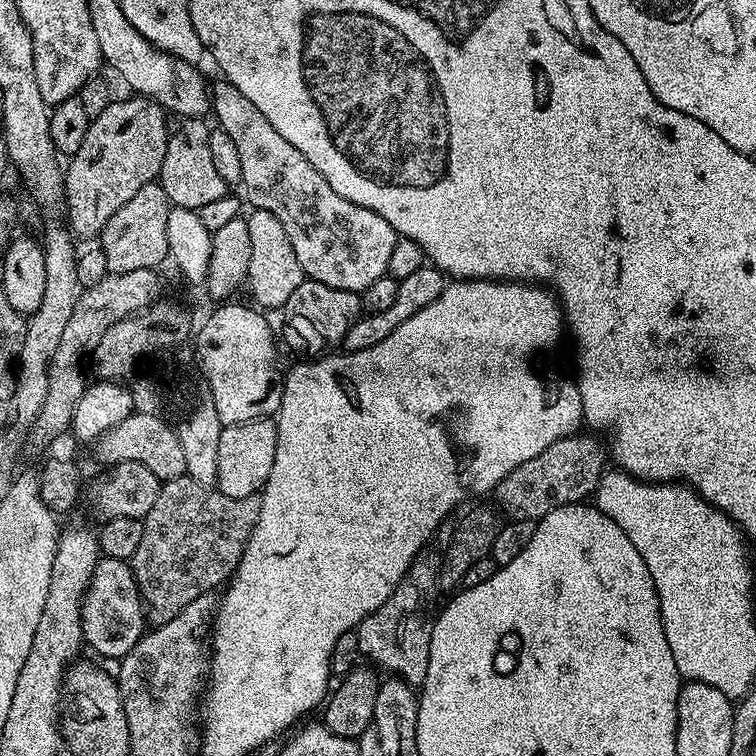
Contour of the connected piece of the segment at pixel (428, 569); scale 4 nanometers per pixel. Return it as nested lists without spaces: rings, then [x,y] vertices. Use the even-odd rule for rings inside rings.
[[[418,558],[402,578],[394,594],[378,606],[354,631],[358,638],[361,657],[368,656],[381,673],[391,674],[406,683],[419,686],[426,678],[426,666],[430,666],[430,634],[434,634],[434,622],[438,611],[438,568],[435,563]]]

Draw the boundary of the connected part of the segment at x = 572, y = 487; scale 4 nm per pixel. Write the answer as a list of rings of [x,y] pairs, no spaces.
[[[580,435],[563,436],[561,440],[546,446],[542,454],[534,454],[530,462],[514,466],[514,470],[510,470],[510,474],[506,474],[506,478],[502,478],[494,490],[494,497],[500,503],[499,511],[509,512],[507,515],[514,520],[535,522],[550,514],[550,510],[587,501],[595,493],[598,482],[606,471],[606,452],[602,444],[600,449],[595,435]]]

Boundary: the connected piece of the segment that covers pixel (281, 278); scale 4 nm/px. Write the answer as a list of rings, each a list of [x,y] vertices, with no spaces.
[[[252,208],[249,213],[246,219],[250,230],[250,270],[246,281],[246,292],[257,300],[255,303],[261,309],[283,309],[290,294],[294,294],[294,290],[298,290],[298,286],[302,286],[306,278],[302,262],[298,262],[298,254],[294,254],[294,246],[290,246],[290,237],[286,235],[282,222],[274,218],[274,214],[261,208]]]

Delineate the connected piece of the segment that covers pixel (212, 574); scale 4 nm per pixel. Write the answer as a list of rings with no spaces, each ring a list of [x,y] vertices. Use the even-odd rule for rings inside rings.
[[[187,474],[163,481],[154,507],[150,509],[150,514],[146,514],[143,518],[142,538],[138,541],[138,550],[134,550],[130,561],[136,584],[140,587],[140,599],[146,605],[147,619],[153,625],[170,622],[170,618],[174,618],[178,610],[190,606],[194,598],[207,596],[216,590],[212,588],[219,589],[227,585],[233,572],[236,571],[250,534],[258,521],[260,521],[259,495],[230,498],[215,487],[196,482]]]

